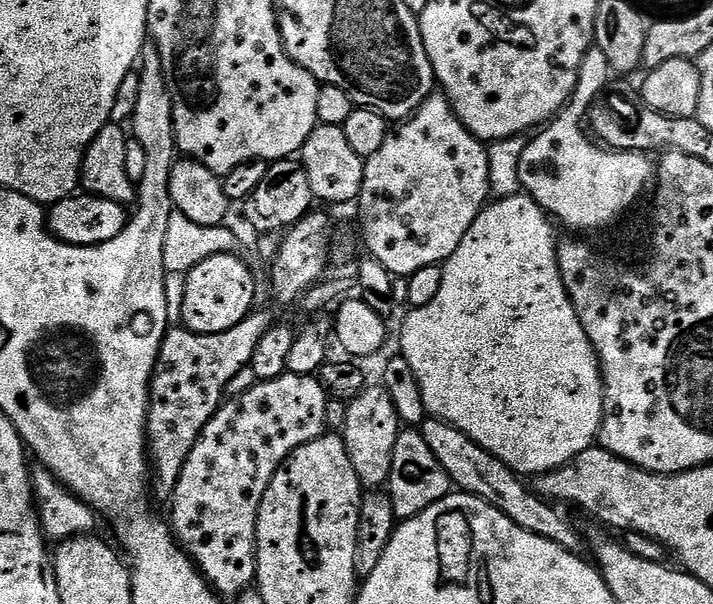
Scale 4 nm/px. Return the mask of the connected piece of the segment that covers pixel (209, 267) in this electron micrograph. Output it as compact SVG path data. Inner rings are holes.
M218 253L186 272L186 298L182 298L179 319L183 327L198 334L222 334L242 322L256 304L256 276L239 255Z

